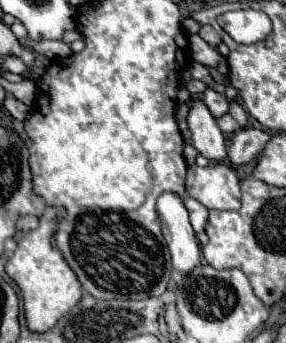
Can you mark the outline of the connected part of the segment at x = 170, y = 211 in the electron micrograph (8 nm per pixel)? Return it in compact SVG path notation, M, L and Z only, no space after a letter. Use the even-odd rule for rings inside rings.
M165 191L157 199L157 213L163 237L171 251L173 267L177 267L181 273L187 273L191 267L199 265L201 247L189 223L189 211L183 201L185 199L181 195Z

